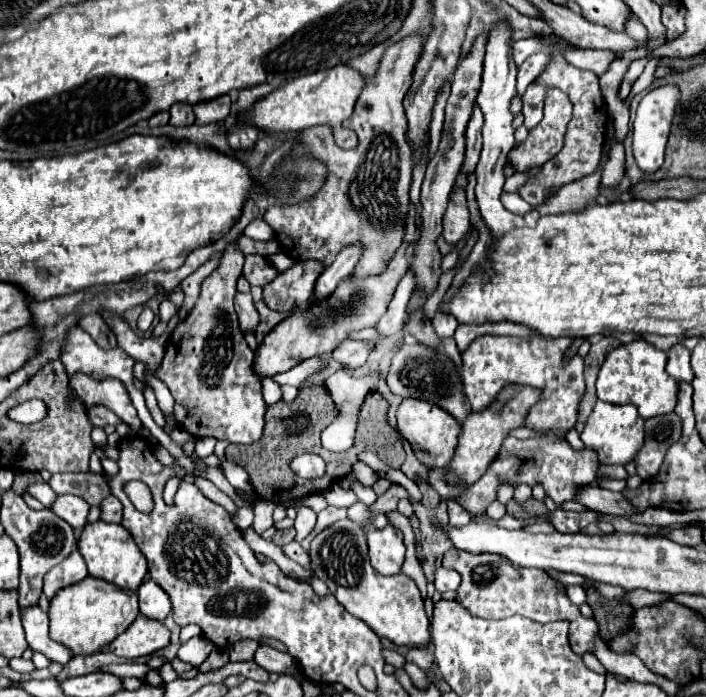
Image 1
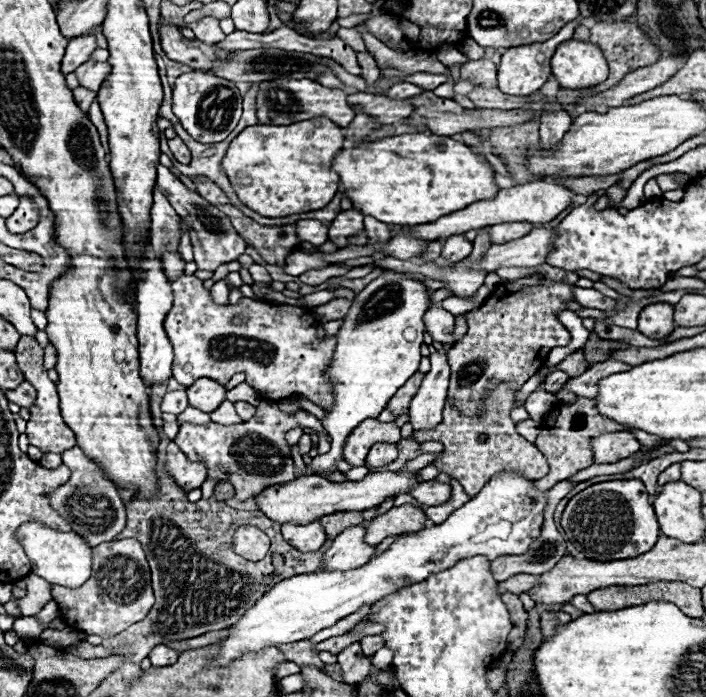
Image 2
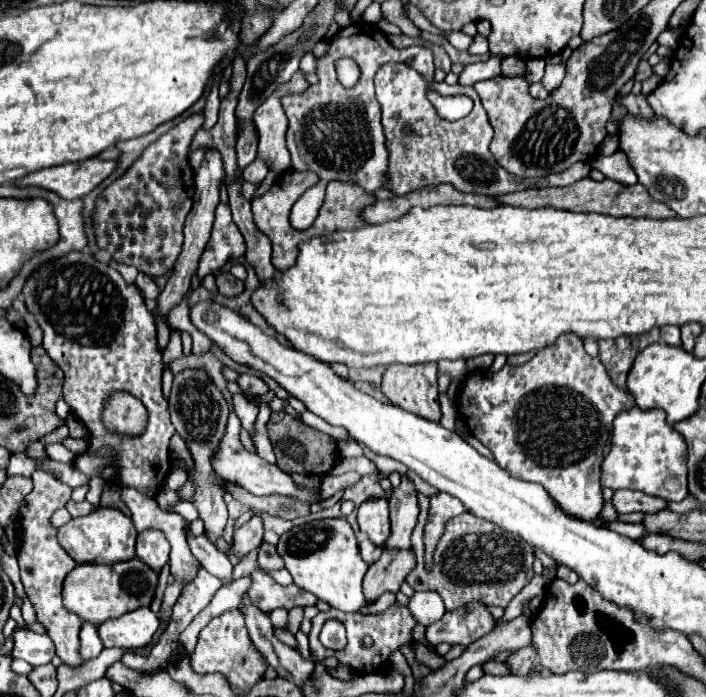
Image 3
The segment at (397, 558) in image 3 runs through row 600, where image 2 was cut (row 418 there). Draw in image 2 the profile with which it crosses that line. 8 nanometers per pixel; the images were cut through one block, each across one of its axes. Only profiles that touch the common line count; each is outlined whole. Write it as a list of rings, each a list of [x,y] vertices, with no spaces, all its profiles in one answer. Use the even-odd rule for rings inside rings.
[[[366,418],[352,430],[348,436],[348,446],[344,448],[344,460],[352,466],[358,468],[364,464],[368,450],[376,442],[392,442],[396,444],[400,440],[400,428],[394,426],[394,422],[378,422],[376,418]]]

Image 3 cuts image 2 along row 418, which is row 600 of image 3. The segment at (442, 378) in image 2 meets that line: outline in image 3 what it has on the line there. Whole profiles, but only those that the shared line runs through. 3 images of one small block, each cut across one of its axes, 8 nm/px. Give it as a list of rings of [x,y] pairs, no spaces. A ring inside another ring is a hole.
[[[416,592],[408,602],[408,610],[412,612],[414,620],[424,626],[438,622],[446,612],[442,598],[436,592]]]

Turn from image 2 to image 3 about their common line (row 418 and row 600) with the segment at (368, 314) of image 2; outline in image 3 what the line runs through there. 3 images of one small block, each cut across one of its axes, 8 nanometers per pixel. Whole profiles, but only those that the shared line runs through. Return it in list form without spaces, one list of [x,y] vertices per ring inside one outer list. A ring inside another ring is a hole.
[[[344,518],[314,520],[284,532],[278,542],[278,554],[284,558],[286,570],[292,574],[294,584],[316,594],[332,608],[342,612],[356,612],[368,606],[362,594],[362,578],[368,566],[360,558],[354,530]]]

